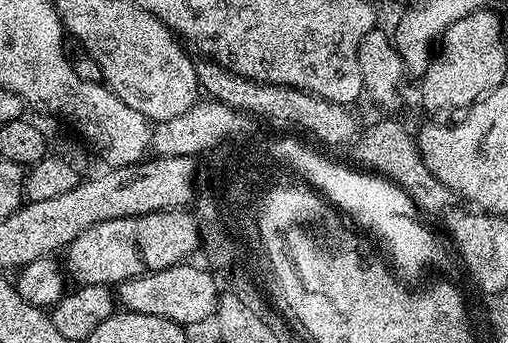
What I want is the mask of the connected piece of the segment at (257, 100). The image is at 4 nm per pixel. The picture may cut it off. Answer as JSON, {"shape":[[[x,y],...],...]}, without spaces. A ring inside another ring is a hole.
{"shape":[[[212,60],[198,61],[196,67],[197,85],[204,93],[206,90],[205,94],[210,99],[229,105],[233,109],[248,112],[254,119],[266,118],[271,125],[281,129],[278,131],[296,132],[301,136],[310,134],[315,141],[322,142],[325,146],[337,146],[344,138],[358,137],[359,125],[357,126],[356,116],[350,113],[351,110],[331,100],[323,100],[323,96],[315,96],[311,92],[290,86],[249,82]]]}

